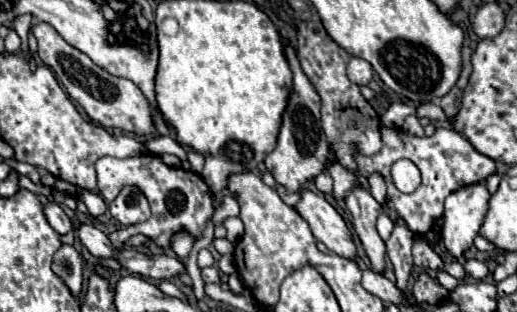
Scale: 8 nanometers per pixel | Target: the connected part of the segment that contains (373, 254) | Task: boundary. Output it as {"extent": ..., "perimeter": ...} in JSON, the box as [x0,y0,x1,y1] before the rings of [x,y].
{"extent":[345,188,385,274],"perimeter":[[[353,188],[351,194],[345,198],[347,208],[353,214],[353,226],[355,232],[363,244],[365,254],[371,260],[371,270],[377,274],[385,272],[385,242],[381,240],[375,222],[381,212],[381,204],[365,190]]]}

